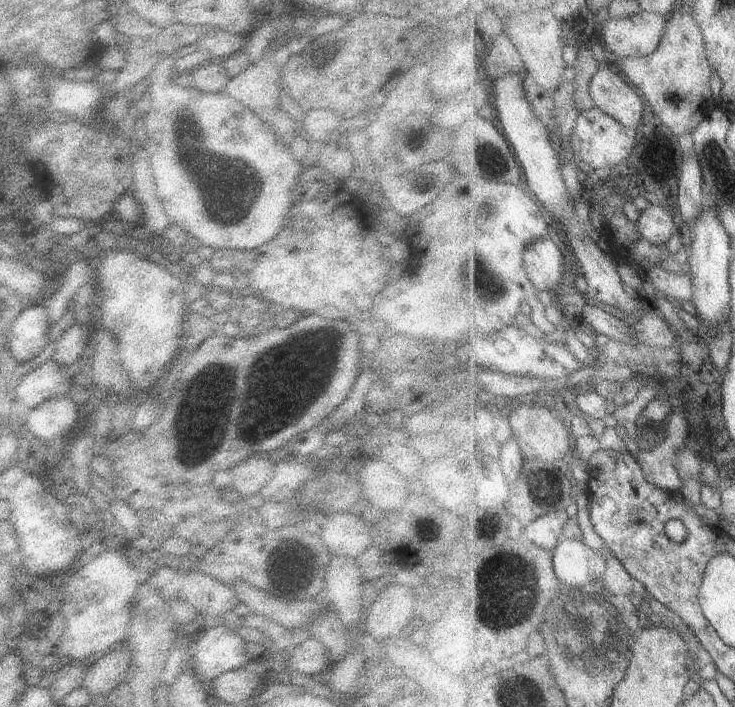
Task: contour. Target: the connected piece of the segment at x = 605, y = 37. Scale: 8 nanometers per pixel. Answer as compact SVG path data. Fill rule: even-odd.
M642 11L627 19L608 19L597 30L598 40L618 57L642 58L662 44L670 17Z

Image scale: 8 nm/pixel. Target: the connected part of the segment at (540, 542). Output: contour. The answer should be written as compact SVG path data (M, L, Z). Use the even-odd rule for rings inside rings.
M567 511L551 512L536 519L530 528L528 536L536 542L538 546L544 546L548 550L554 550L560 544L560 538L564 534L566 524L573 520L568 516Z

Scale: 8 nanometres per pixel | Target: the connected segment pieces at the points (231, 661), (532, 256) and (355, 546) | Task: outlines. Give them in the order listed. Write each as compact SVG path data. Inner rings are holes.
M222 622L207 631L201 630L194 638L192 652L192 660L202 682L206 679L213 681L226 671L254 667L248 661L246 640L222 626Z
M549 238L539 239L525 254L526 268L528 268L529 277L533 280L535 287L540 291L554 290L556 286L565 287L564 280L564 250Z
M334 514L322 526L322 540L336 556L360 556L370 546L370 530L354 514Z

